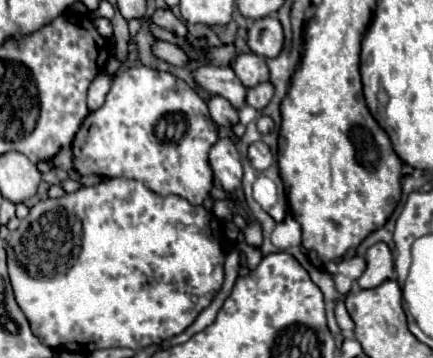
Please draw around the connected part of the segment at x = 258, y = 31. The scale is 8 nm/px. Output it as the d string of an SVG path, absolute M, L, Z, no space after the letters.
M264 16L254 20L248 26L248 46L254 54L264 56L264 58L274 58L282 50L284 34L278 18L274 16Z

